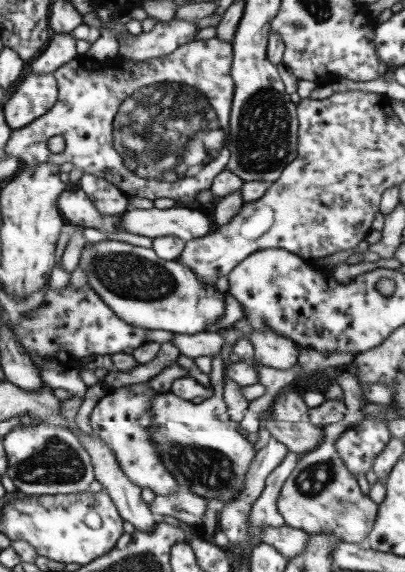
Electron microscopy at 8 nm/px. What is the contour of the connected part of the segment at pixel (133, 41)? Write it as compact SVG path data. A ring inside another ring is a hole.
M176 18L169 22L159 22L153 26L149 32L138 31L136 35L128 34L118 40L119 51L118 56L135 61L147 61L153 57L161 57L175 51L178 47L192 42L197 33L197 24L187 22L186 20L177 20Z

